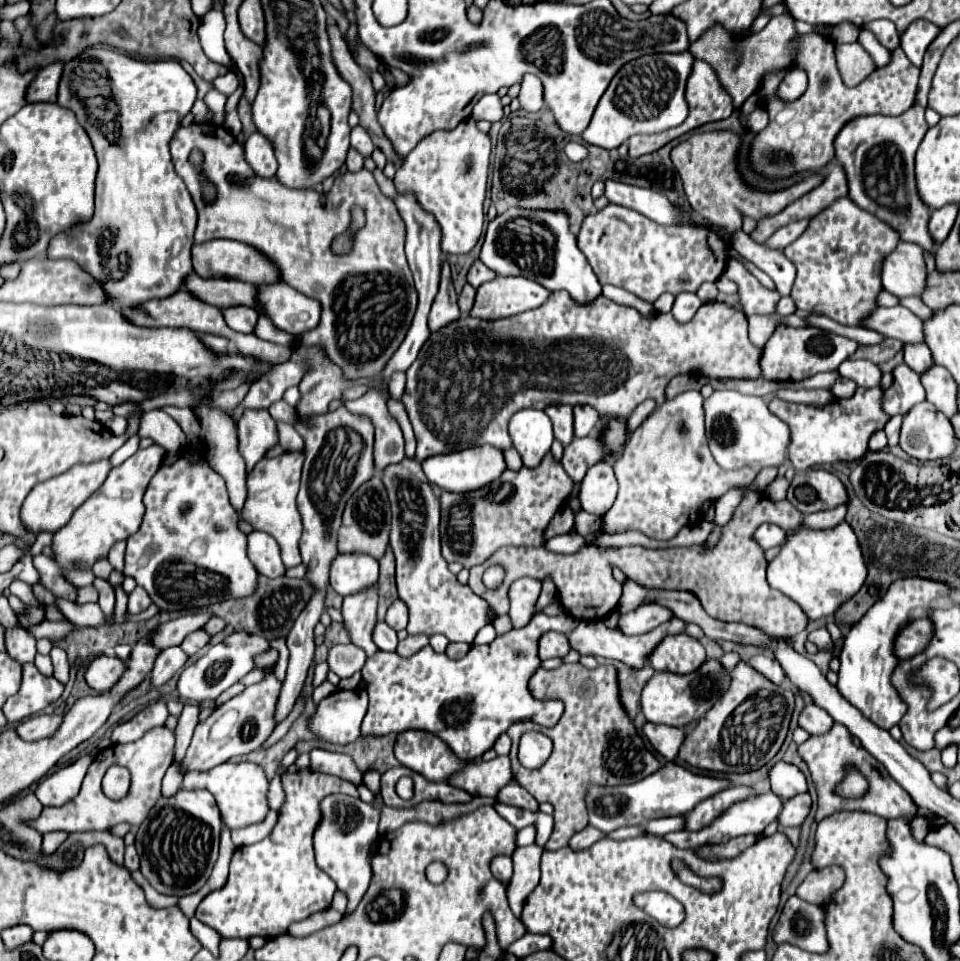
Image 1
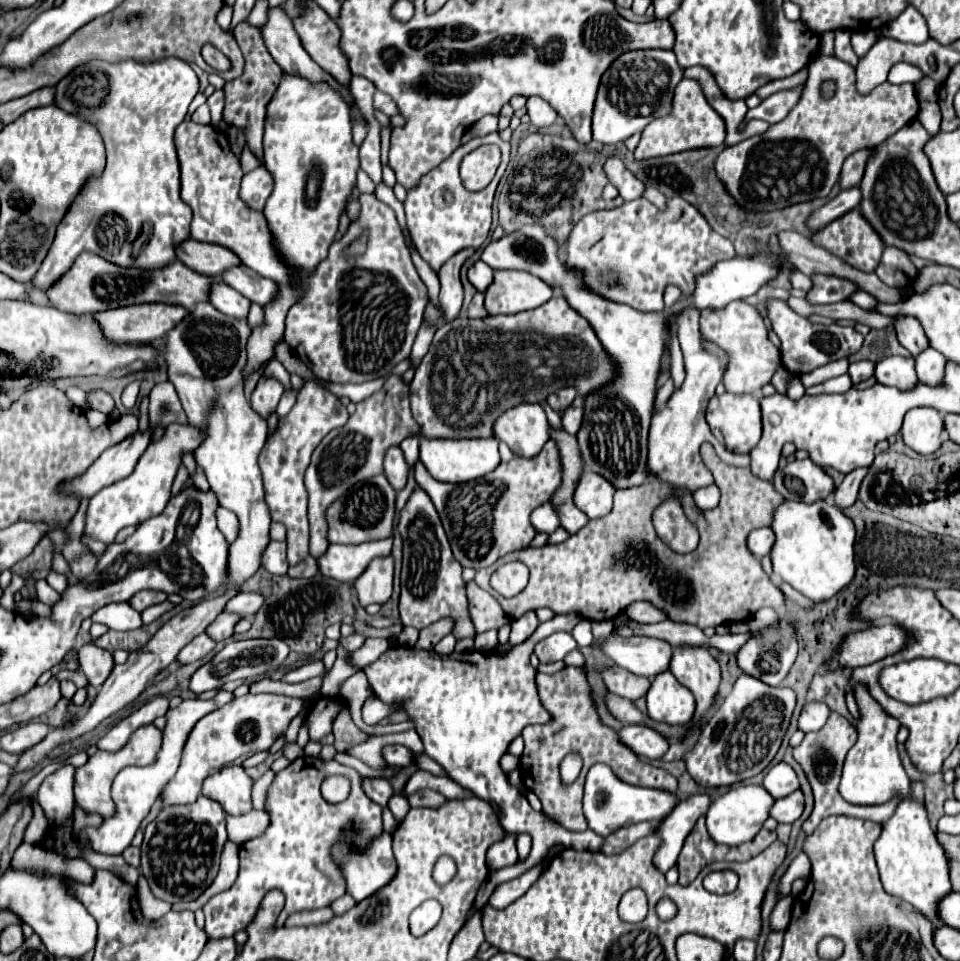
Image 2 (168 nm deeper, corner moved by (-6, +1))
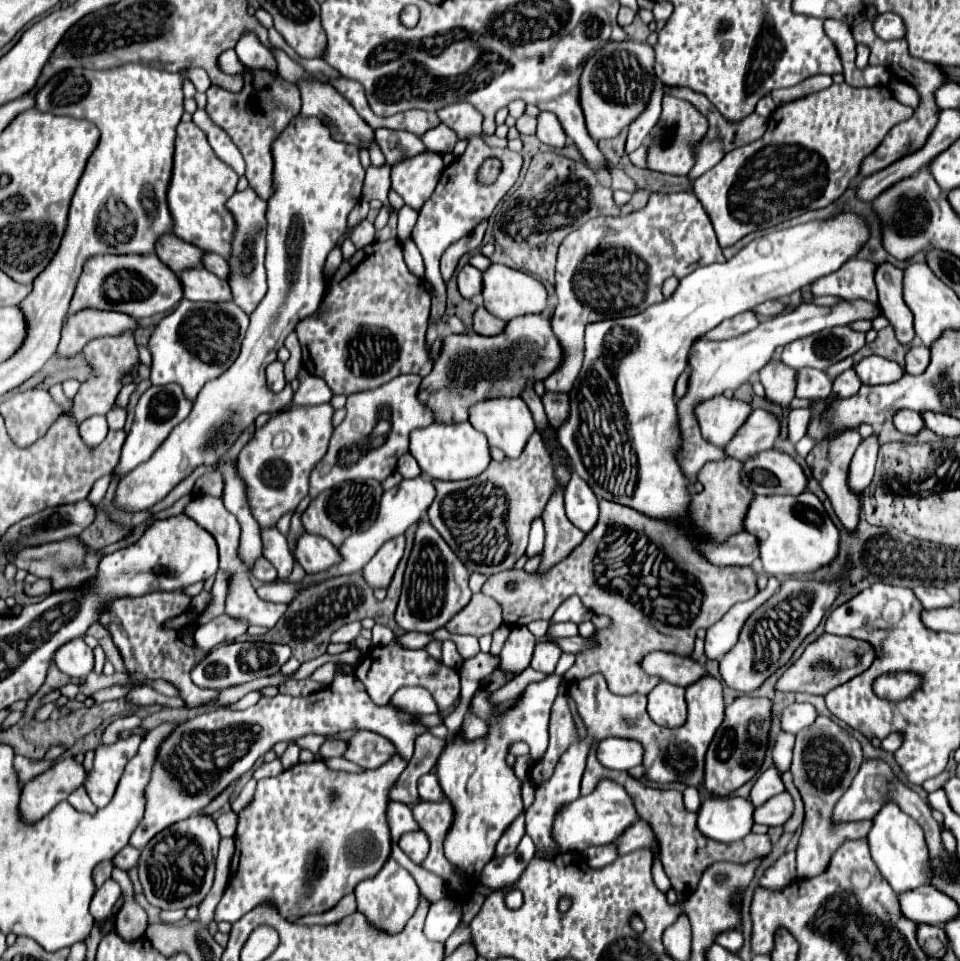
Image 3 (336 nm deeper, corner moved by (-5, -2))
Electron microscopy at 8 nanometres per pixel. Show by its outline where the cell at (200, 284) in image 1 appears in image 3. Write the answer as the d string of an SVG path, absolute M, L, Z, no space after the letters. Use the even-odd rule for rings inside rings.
M155 253L145 255L95 255L85 261L75 295L71 299L71 311L83 307L95 307L105 311L127 313L135 319L151 317L155 313L171 311L183 299L183 287L173 271L159 261Z

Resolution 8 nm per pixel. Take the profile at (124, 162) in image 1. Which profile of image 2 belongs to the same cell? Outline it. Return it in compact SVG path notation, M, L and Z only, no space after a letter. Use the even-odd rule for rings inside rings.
M162 58L154 62L138 62L138 60L122 60L116 64L110 62L88 62L74 68L66 78L62 78L56 86L60 90L58 106L68 104L64 108L70 114L78 114L86 122L92 122L106 146L106 168L98 180L90 180L80 196L72 202L64 220L58 224L56 238L48 256L44 258L40 272L34 276L34 284L44 290L56 282L72 264L72 260L80 252L94 252L104 256L104 260L120 266L120 268L140 268L140 270L160 270L176 260L176 246L190 238L192 210L180 198L180 168L174 148L174 130L180 122L184 122L188 114L188 106L192 98L198 94L198 76L192 66L180 58ZM92 72L108 72L108 92L98 94L92 84ZM108 94L108 110L90 110L100 108L100 102Z

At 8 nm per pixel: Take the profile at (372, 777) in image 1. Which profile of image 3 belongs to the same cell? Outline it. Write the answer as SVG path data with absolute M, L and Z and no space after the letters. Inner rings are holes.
M419 829L419 831L404 834L403 839L399 841L399 847L415 865L421 865L429 851L429 840L425 832Z

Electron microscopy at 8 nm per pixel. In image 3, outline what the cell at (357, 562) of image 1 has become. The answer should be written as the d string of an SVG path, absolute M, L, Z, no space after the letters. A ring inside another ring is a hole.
M305 531L295 541L293 557L307 573L315 573L315 571L323 571L325 567L335 565L335 559L339 559L339 551L327 539Z

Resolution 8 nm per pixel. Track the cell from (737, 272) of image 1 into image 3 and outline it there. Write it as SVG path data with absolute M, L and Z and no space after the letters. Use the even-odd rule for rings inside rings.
M833 327L831 331L819 331L789 343L781 353L781 361L793 369L827 369L837 361L855 355L863 345L865 333L853 331L851 327Z

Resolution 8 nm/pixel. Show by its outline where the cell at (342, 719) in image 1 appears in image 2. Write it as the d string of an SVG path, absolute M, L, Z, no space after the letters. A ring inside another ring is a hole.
M370 696L362 706L362 720L368 726L378 724L382 718L388 718L392 714L392 708L388 708L382 700L376 700L376 696Z

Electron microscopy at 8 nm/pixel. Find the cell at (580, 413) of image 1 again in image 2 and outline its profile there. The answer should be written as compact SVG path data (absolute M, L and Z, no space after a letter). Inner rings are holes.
M578 396L574 402L572 402L572 408L568 408L568 412L564 412L562 416L562 426L568 434L576 436L580 426L582 426L582 420L584 420L584 398Z

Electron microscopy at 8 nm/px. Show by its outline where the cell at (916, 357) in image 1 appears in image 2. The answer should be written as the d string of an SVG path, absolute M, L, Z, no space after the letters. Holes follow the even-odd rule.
M900 316L900 324L896 324L896 334L900 344L912 354L918 356L920 352L924 352L930 344L928 344L928 336L924 334L920 322L912 316Z

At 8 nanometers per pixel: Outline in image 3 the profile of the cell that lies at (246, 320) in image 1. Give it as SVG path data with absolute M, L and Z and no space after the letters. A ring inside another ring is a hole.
M203 267L187 269L177 275L183 287L183 297L189 301L211 301L219 303L223 299L231 299L231 289L223 279L217 275L211 275Z

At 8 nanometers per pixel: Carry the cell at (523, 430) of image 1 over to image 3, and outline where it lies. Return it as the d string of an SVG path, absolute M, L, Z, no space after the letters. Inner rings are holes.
M499 397L487 399L483 403L475 403L469 407L469 421L471 425L481 431L491 447L501 449L507 457L519 457L531 433L535 433L535 421L529 407L519 397Z

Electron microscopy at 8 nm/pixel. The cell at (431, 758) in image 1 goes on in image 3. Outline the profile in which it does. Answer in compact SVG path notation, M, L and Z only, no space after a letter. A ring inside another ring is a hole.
M355 731L347 739L347 751L343 753L343 759L353 761L363 769L375 769L387 763L391 753L395 753L395 747L389 739L373 731Z

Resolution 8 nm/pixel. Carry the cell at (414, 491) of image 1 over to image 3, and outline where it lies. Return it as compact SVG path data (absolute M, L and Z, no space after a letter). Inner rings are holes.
M421 521L415 533L415 545L407 563L401 601L395 613L395 621L403 631L423 631L433 633L445 627L471 599L467 587L469 573L457 555L449 549L443 537L431 527L429 521Z

